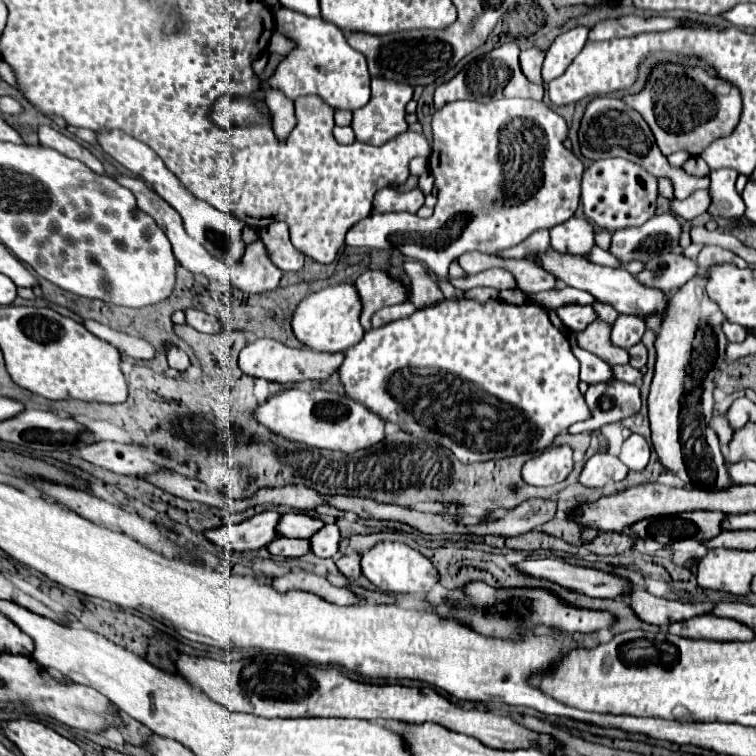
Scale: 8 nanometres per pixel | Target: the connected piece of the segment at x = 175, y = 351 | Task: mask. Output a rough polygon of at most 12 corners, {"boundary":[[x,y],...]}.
{"boundary":[[167,348],[169,366],[185,372],[191,366],[179,348]]}

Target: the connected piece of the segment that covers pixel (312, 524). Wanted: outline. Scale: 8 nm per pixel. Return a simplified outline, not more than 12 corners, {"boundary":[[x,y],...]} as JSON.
{"boundary":[[303,512],[281,516],[277,534],[309,540],[323,522]]}

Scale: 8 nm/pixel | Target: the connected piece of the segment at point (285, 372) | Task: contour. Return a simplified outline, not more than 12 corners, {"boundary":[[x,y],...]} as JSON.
{"boundary":[[253,340],[239,368],[279,384],[327,380],[343,354]]}

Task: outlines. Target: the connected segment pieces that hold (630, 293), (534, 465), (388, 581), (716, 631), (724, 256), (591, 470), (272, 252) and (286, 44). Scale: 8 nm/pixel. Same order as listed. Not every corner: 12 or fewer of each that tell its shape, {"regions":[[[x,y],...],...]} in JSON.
{"regions":[[[553,248],[535,260],[565,286],[591,292],[619,314],[665,312],[663,292],[625,268]],[[551,446],[523,466],[531,486],[553,486],[573,470],[573,450]],[[401,542],[363,554],[363,576],[387,592],[429,592],[437,568]],[[695,616],[669,634],[715,642],[753,640],[737,620]],[[703,246],[697,256],[701,270],[713,264],[747,266],[743,258],[721,246]],[[609,452],[591,456],[579,476],[587,488],[621,482],[629,468]],[[259,232],[269,256],[283,272],[303,268],[305,256],[287,232]],[[277,32],[271,36],[267,50],[273,54],[287,54],[291,42]]]}

